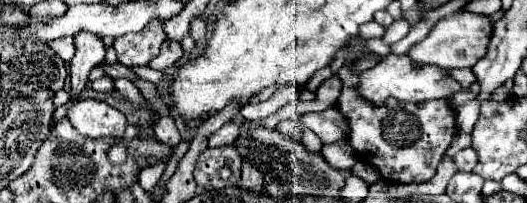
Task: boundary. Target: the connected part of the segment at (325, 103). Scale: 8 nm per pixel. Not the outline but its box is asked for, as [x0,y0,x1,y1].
[309,74,341,112]

